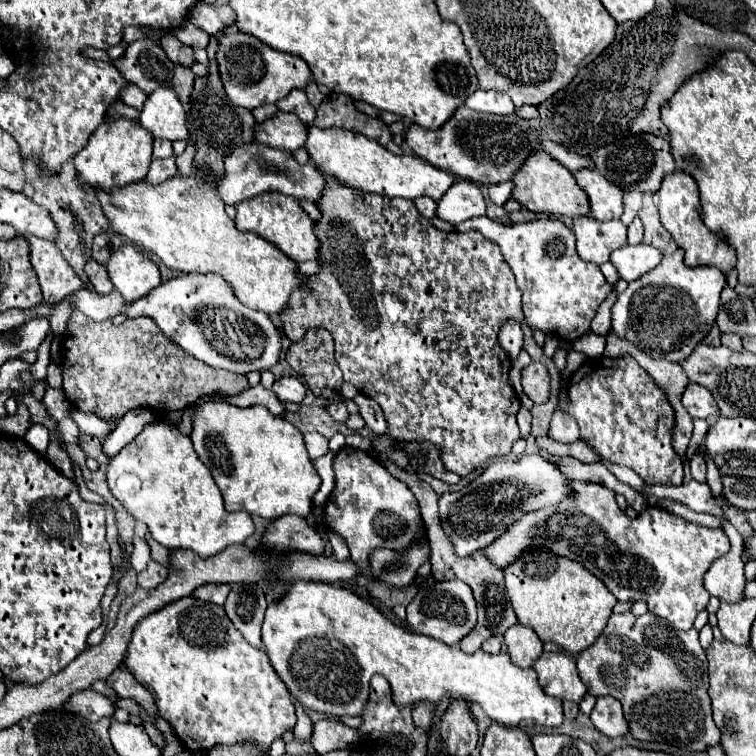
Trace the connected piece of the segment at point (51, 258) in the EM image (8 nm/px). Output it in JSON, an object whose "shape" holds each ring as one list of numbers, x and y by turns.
{"shape":[[25,234,25,238,31,242,31,262,39,276,43,300,47,304,55,304,55,302,63,300,65,296,77,292,79,288,91,288,69,266,69,262,63,258,63,254,55,246,55,242,31,238,27,234]]}

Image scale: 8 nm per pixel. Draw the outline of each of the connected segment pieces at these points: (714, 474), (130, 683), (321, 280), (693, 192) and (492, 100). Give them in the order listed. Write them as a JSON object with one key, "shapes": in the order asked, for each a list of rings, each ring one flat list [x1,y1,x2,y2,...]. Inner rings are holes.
{"shapes":[[[707,458,707,486,711,488,715,498,721,496,721,474,719,474,717,466,709,458]],[[119,666,115,670,115,674,111,674,111,678,107,680,107,684,121,696,121,698,133,698,137,700,143,710,149,714,149,716,157,716,157,704,155,704,155,698,151,698,151,692,147,688,143,688,135,676,125,668,125,666]],[[315,166,317,172,325,178,325,188,321,192,319,198,319,212,321,212,321,220,317,222,317,226,313,228,317,240,319,240,319,270,311,276,305,278,305,282,301,284,301,288,291,292,291,300,287,304,287,308,281,312,281,322,283,322,283,332,287,334,287,338,291,342,297,342,299,336,303,336,307,332,307,328,311,326,319,326,319,328,327,328,333,338,335,338,335,358,337,364,343,372,345,382,351,382,353,386,357,386,357,390,369,398,373,398,385,412,385,418,389,422,389,436,401,442,413,442,413,438,419,440,427,440,433,442,441,448,441,458,447,470,459,474,459,476,467,476,473,470,477,470,479,466,483,466,487,460,497,458,497,456,505,456,511,452,511,446,517,438,521,438,519,434,519,426,515,420,515,414,519,410,519,400,513,392,513,388,509,386,509,368,511,368,511,360,507,358,507,354,503,352,503,348,497,342,497,332,499,328,507,322,507,320,517,320,523,322,523,310,521,310,521,290,515,284,515,276,511,272,511,268,507,266,507,262,503,260,503,254,499,250,499,246,485,238,481,232,477,230,467,230,467,232,441,232,437,230,431,220,423,218,419,214,419,210,415,208,413,200,401,200,401,198,387,198,387,196,377,196,377,194,367,194,363,190,355,190,349,188,345,184,341,184,335,176,323,174,323,170,319,166],[387,292,391,292,403,306,407,306,397,322,391,322,387,318,385,306,383,306,383,298]],[[671,172,665,174,661,188,659,188,659,214,663,226,669,230,677,246,685,250,685,262,687,266,703,266,703,264,713,264,721,268,725,274,735,266,735,250,727,244,727,240,721,234,715,234,709,230,699,212,699,190,695,180,687,172]],[[475,90,473,96,469,96,465,104,471,110,489,112,489,114,513,114,515,112,511,98,497,90]]]}

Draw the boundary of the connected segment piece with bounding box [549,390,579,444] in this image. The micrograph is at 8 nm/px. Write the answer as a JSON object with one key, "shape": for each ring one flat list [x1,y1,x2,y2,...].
{"shape":[[561,390,561,394,559,394,559,410,553,414,551,428,549,428,549,438,557,440,557,442,563,442,563,444,571,444,571,442,579,440,579,426,577,426,575,420,567,418,567,414,563,412,565,402,567,402,567,396,565,396,565,390]]}

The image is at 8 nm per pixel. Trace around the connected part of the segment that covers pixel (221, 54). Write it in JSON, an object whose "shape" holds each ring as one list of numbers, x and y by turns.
{"shape":[[235,26,227,28,225,34,219,38,215,58,219,64,219,76,227,92,227,98,235,106,247,110,253,110,261,104,275,104,277,100,285,98,293,88,305,88,305,84,311,80,307,62,303,62,297,56,273,50,271,46,259,42,259,38,245,34]]}

